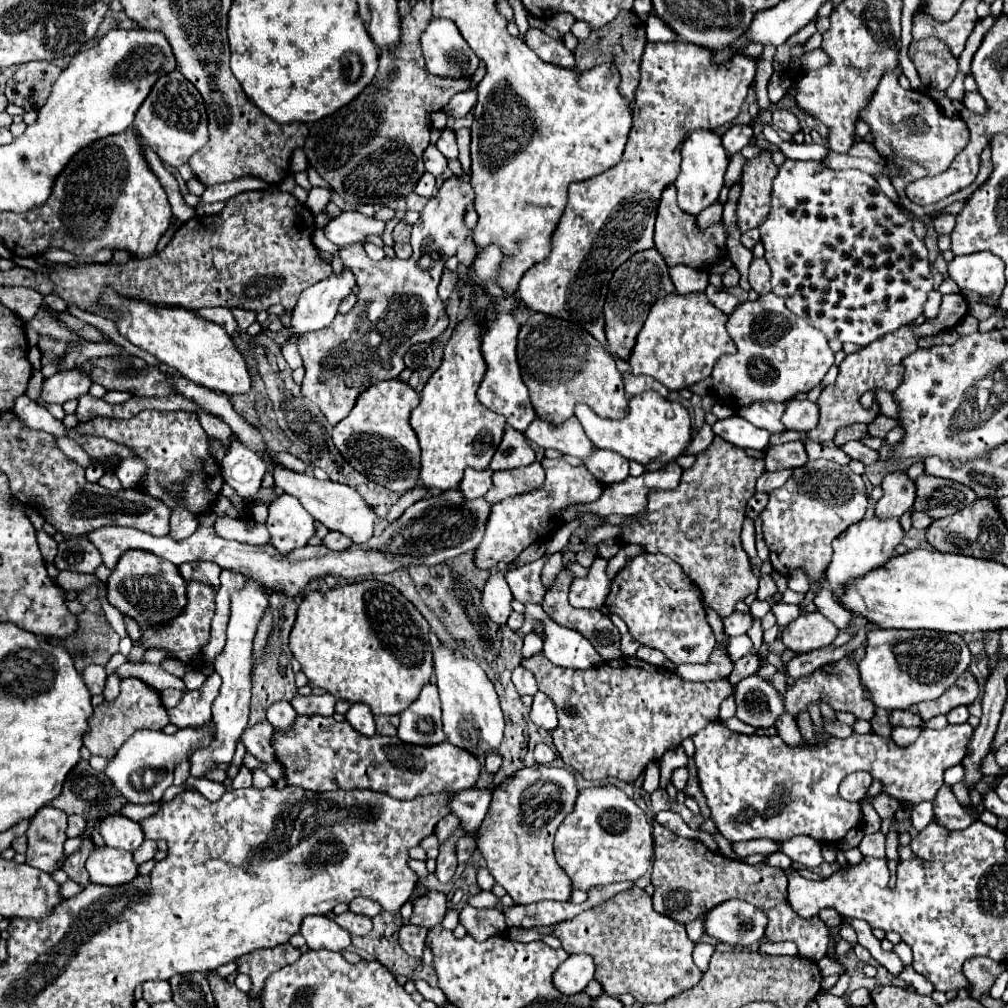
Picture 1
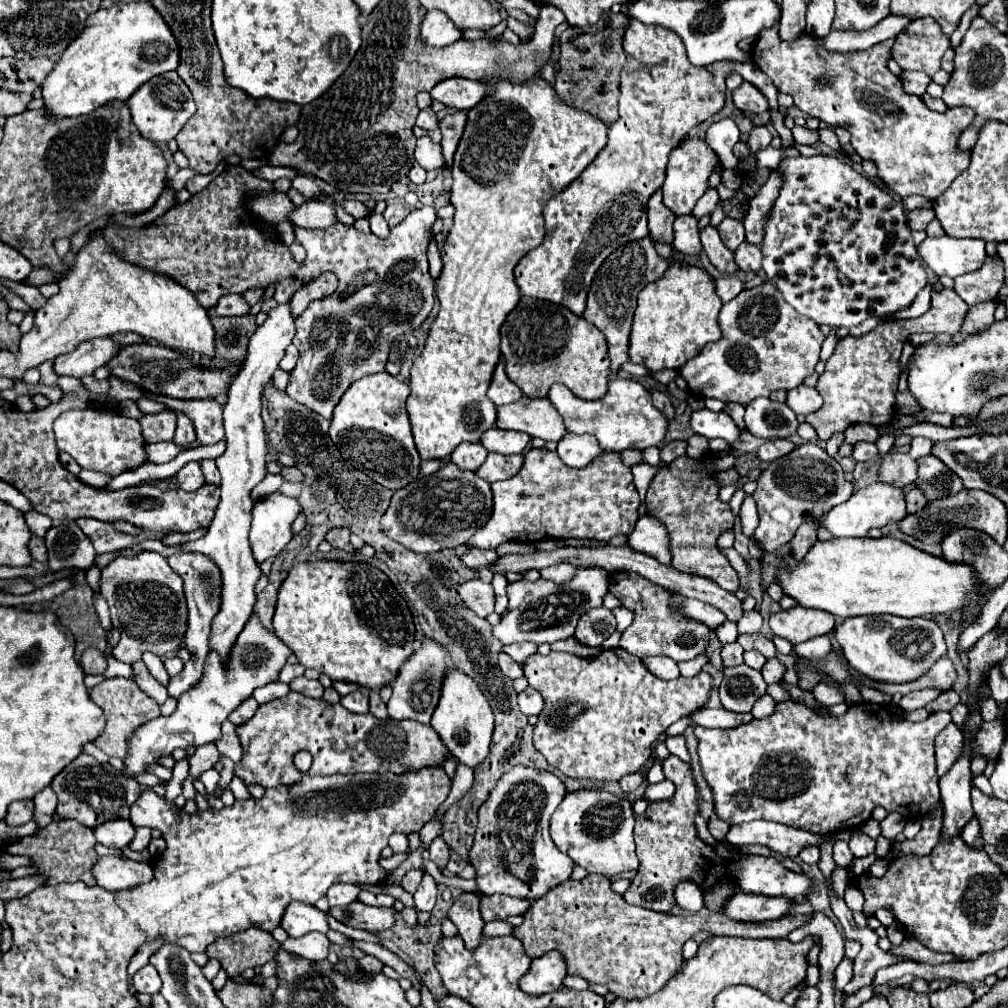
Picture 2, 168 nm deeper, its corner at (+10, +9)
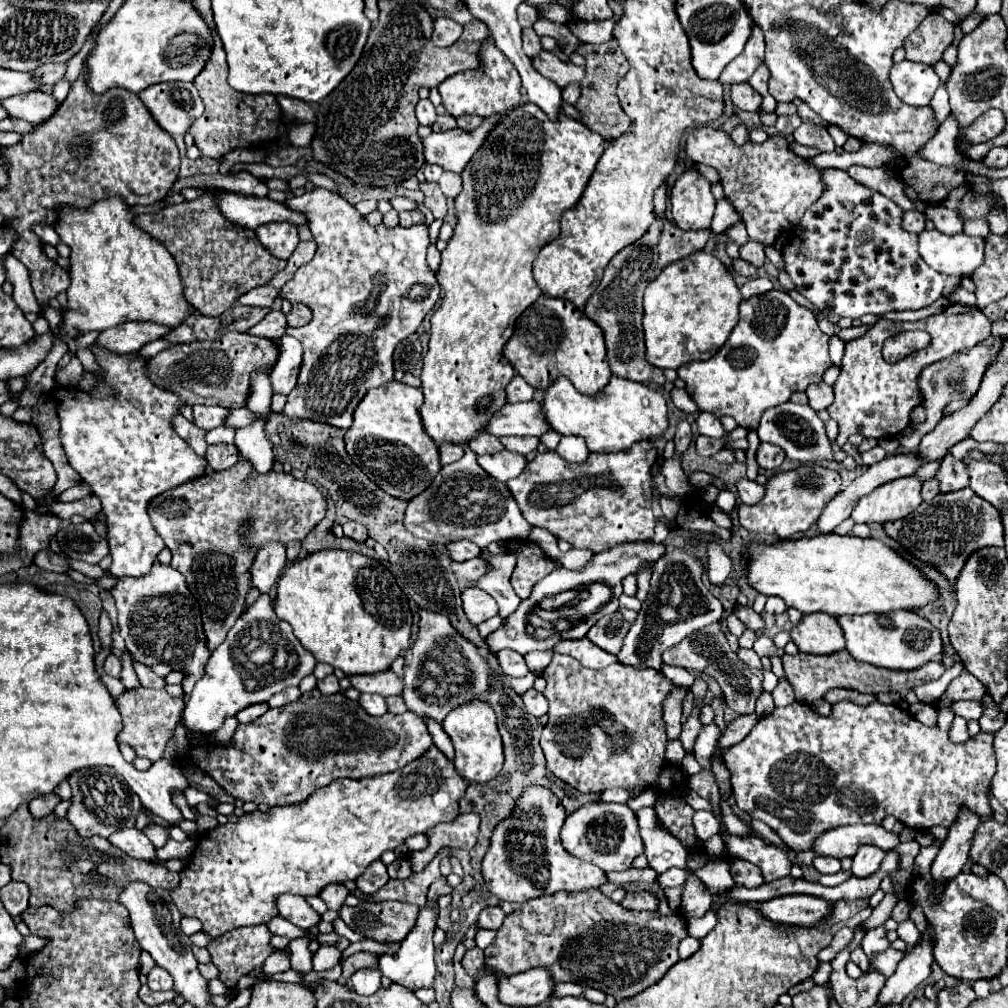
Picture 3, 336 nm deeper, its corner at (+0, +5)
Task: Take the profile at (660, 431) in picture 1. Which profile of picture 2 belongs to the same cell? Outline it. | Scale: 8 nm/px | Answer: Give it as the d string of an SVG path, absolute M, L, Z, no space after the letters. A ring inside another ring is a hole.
M612 378L608 396L600 400L580 400L564 384L550 388L548 400L564 416L564 424L572 434L594 434L600 446L608 452L620 452L626 448L646 450L648 446L660 446L668 432L668 418L654 408L650 392L636 380Z

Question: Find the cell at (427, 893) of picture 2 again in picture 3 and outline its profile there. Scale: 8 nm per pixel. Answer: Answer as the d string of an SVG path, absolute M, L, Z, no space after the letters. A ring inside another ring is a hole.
M426 908L426 912L422 912L422 916L418 916L418 924L410 930L406 940L402 942L402 948L398 950L398 954L394 958L392 956L380 958L380 972L384 976L388 976L394 984L406 986L412 992L416 992L420 988L432 988L434 974L436 974L434 944L432 944L432 934L436 928L436 914L438 912L430 912L430 908Z

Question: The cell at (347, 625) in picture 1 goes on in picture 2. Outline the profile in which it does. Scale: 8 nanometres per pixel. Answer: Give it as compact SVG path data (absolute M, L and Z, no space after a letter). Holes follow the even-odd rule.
M304 562L296 564L278 592L274 634L294 652L298 664L326 674L332 682L352 682L368 690L388 686L400 666L414 654L414 620L406 600L396 592L388 576L366 562Z

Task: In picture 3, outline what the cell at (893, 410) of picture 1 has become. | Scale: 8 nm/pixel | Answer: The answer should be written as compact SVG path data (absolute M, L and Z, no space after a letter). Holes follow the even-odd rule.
M992 336L992 338L976 344L974 348L956 352L950 358L944 358L944 360L938 360L938 362L926 366L920 374L918 384L920 384L920 390L924 394L924 408L926 408L928 416L938 418L942 408L952 400L970 400L982 382L982 376L984 376L988 364L994 360L994 356L1000 350L1002 350L1002 338Z

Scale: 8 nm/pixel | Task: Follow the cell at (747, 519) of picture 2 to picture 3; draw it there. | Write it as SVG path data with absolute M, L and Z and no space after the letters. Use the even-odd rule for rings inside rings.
M740 478L736 482L736 488L738 488L738 498L744 504L758 504L764 496L764 486L758 482L752 482L748 478Z

